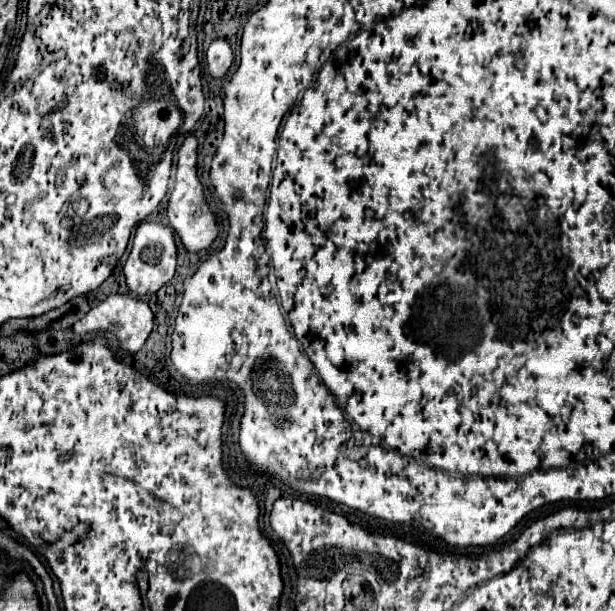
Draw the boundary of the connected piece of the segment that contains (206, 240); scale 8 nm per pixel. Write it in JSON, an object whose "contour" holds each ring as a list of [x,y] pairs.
{"contour":[[[187,136],[177,152],[177,176],[175,176],[175,188],[169,198],[167,216],[169,216],[169,226],[179,234],[183,246],[189,252],[205,250],[217,238],[217,232],[219,232],[217,218],[211,212],[203,194],[203,186],[197,178],[197,138],[195,136]]]}

